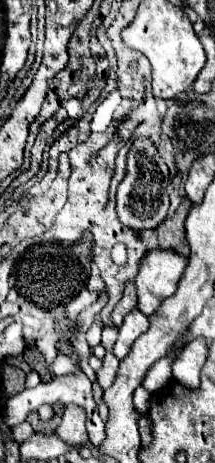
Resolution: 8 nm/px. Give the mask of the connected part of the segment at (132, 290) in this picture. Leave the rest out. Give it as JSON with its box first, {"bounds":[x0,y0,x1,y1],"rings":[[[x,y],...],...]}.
{"bounds":[110,282,138,330],"rings":[[[128,282],[128,284],[124,286],[124,296],[120,298],[120,304],[116,304],[116,308],[112,310],[112,316],[110,316],[110,326],[112,326],[114,330],[120,330],[124,316],[126,316],[130,310],[134,310],[136,306],[138,306],[136,286],[134,286],[132,282]]]}

